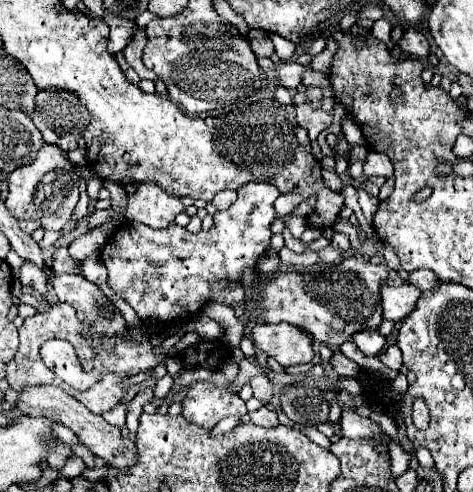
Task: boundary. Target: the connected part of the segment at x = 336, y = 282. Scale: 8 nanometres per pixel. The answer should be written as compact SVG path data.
M360 256L344 258L340 264L318 274L280 272L262 286L260 300L254 304L258 318L266 324L288 322L314 336L316 342L338 350L354 332L378 328L382 322L382 308L378 286L386 280L384 266L374 266Z

